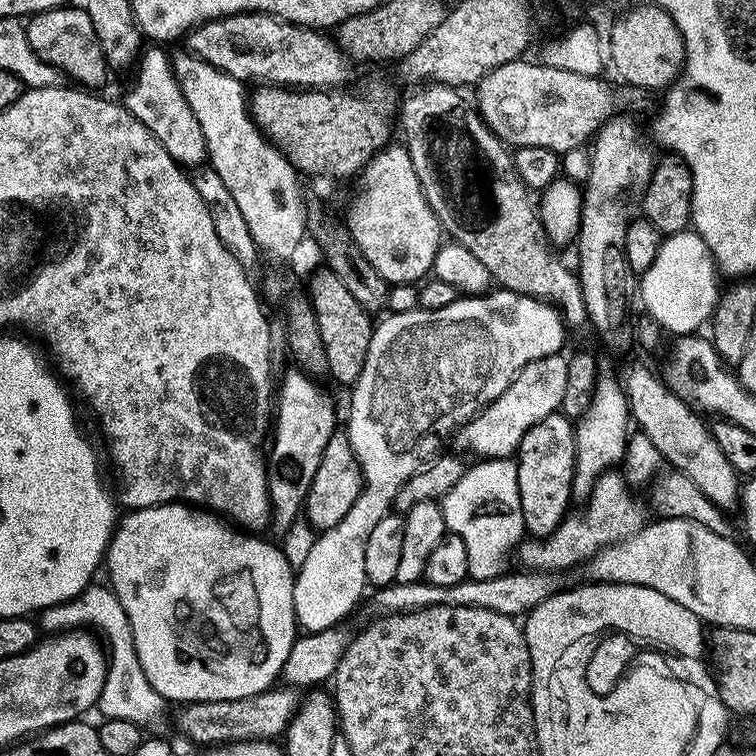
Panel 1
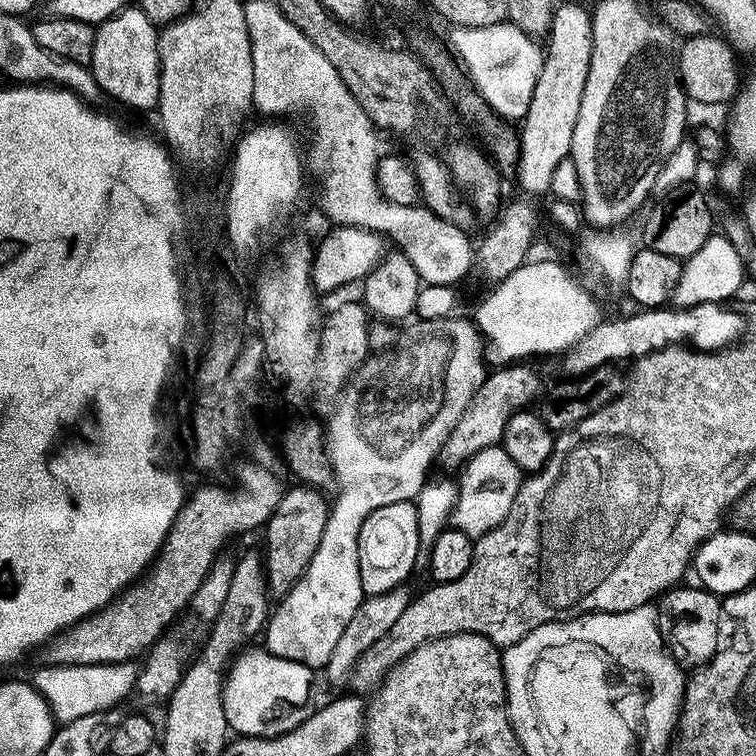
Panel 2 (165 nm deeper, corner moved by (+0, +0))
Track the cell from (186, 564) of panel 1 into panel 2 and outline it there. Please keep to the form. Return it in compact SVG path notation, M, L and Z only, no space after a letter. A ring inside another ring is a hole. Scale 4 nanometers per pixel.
M248 646L233 659L224 677L224 709L229 729L237 737L261 736L269 740L306 722L314 711L313 669L293 660L283 660L267 647Z

